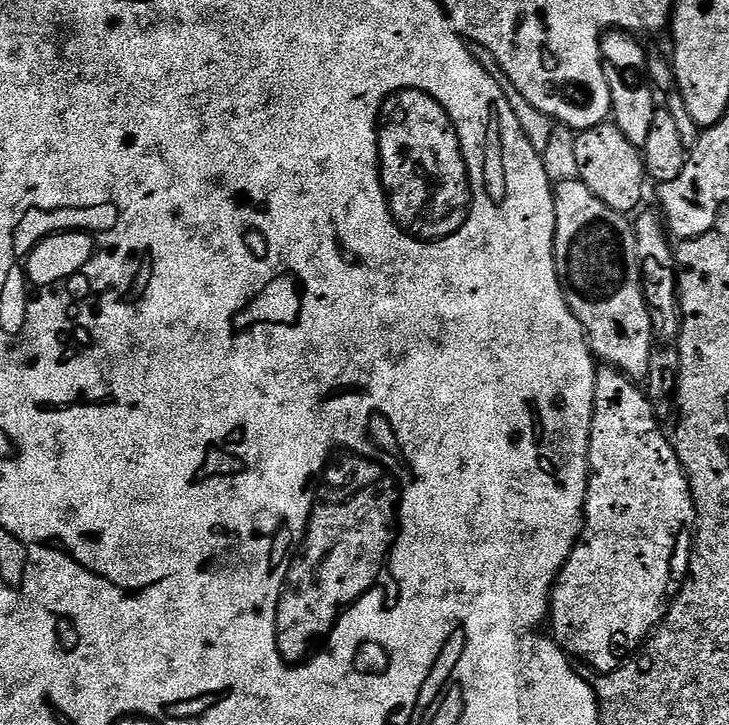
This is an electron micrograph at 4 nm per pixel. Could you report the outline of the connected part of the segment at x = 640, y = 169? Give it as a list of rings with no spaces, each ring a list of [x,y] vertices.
[[[605,122],[579,133],[574,142],[574,151],[578,161],[579,180],[610,211],[632,214],[632,211],[635,213],[641,207],[640,199],[644,196],[644,184],[646,185],[644,154],[629,142],[616,124]]]

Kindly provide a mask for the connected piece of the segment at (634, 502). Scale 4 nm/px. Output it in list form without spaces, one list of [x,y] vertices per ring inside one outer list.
[[[600,366],[596,369],[594,382],[594,410],[592,411],[592,433],[588,443],[588,497],[584,503],[584,529],[580,531],[578,542],[564,563],[564,569],[558,574],[552,585],[550,597],[550,624],[557,644],[577,661],[585,660],[597,673],[614,672],[625,660],[629,659],[656,631],[664,618],[665,611],[673,599],[674,593],[683,585],[688,575],[688,562],[692,559],[692,541],[696,530],[696,504],[692,500],[692,491],[688,485],[688,476],[676,456],[673,441],[664,437],[661,421],[657,420],[648,401],[647,391],[631,376],[624,375],[618,368]]]

